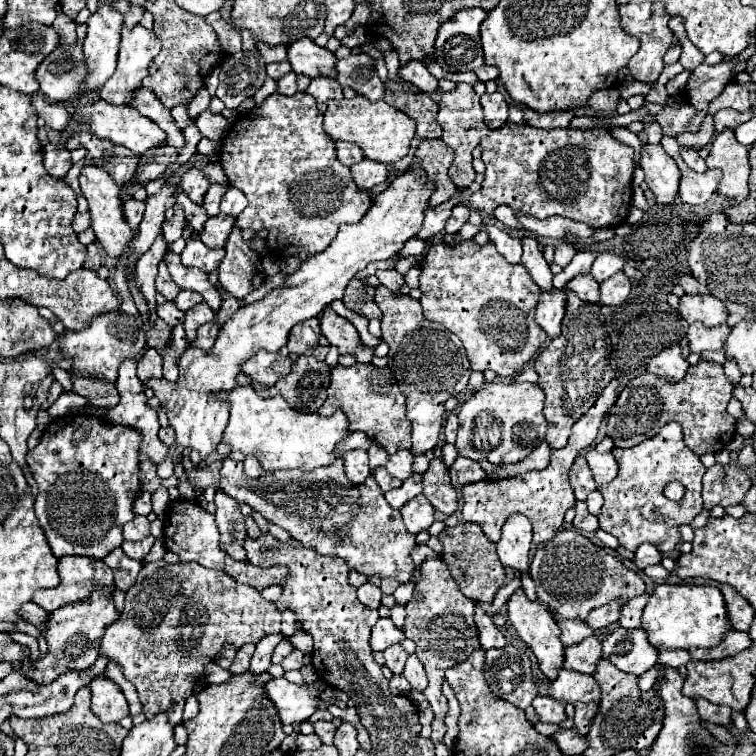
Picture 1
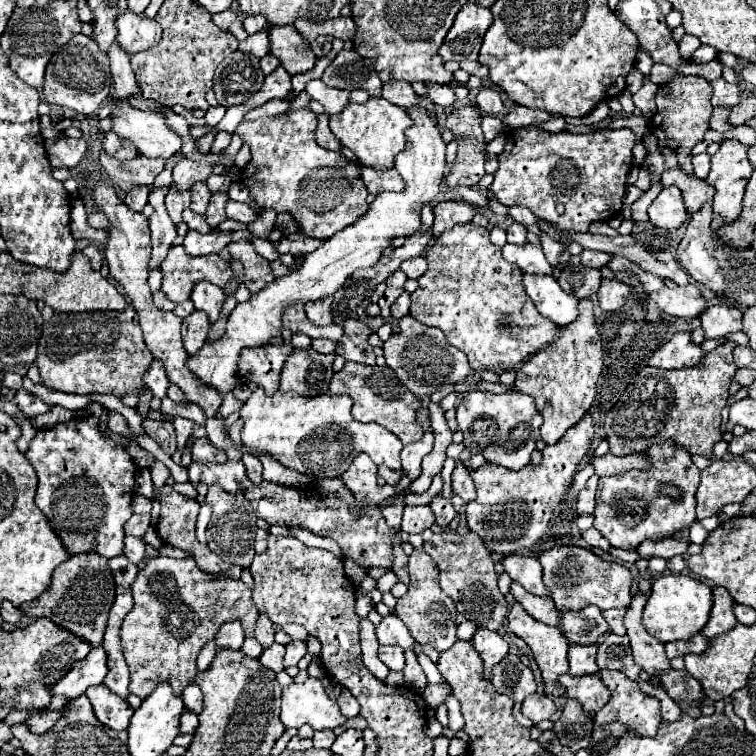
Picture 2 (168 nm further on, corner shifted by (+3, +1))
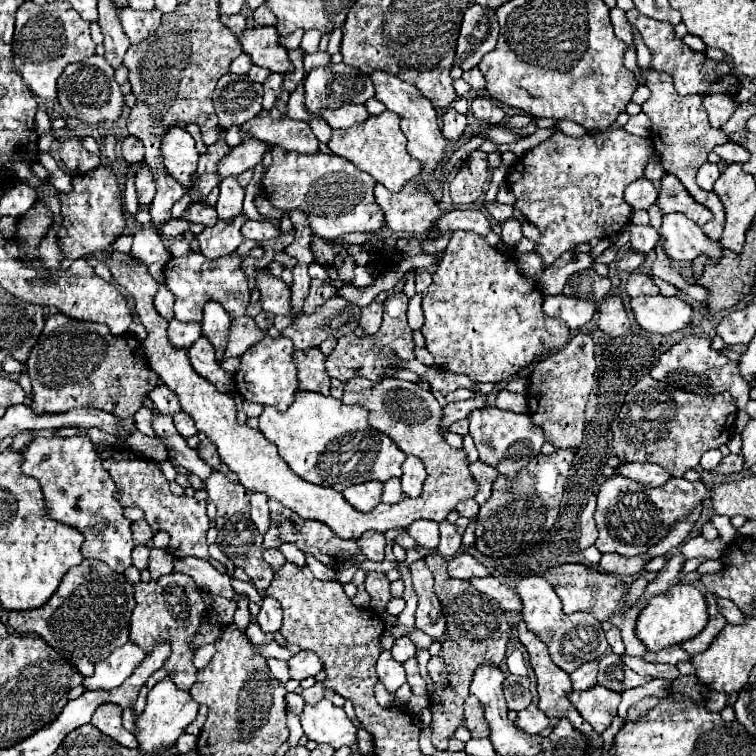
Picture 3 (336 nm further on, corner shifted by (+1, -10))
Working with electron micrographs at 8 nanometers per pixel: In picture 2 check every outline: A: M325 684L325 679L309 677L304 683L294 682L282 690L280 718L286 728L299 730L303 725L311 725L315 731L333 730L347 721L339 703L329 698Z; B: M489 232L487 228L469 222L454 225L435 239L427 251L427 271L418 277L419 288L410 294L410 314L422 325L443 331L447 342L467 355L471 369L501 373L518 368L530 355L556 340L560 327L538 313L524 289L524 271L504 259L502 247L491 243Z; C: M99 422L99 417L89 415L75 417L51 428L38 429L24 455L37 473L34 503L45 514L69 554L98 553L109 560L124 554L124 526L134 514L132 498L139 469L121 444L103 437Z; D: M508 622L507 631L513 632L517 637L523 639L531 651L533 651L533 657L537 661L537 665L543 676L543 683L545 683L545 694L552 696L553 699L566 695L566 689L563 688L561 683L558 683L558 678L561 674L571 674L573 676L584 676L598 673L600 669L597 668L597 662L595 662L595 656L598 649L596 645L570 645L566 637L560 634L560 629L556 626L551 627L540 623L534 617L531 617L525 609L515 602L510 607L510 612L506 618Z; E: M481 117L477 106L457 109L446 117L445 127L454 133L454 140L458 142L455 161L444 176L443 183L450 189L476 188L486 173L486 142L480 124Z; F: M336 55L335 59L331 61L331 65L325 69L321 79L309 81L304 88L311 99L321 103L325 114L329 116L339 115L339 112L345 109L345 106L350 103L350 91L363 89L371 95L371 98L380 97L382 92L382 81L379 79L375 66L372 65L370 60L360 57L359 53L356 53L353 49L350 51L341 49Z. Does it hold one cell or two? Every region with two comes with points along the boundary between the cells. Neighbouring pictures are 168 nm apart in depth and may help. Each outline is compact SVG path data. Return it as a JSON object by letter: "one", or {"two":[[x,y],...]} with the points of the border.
{"A":"one","B":"one","C":"one","D":{"two":[[569,644],[566,653],[568,673]]},"E":"one","F":{"two":[[320,80],[329,86],[348,92]]}}

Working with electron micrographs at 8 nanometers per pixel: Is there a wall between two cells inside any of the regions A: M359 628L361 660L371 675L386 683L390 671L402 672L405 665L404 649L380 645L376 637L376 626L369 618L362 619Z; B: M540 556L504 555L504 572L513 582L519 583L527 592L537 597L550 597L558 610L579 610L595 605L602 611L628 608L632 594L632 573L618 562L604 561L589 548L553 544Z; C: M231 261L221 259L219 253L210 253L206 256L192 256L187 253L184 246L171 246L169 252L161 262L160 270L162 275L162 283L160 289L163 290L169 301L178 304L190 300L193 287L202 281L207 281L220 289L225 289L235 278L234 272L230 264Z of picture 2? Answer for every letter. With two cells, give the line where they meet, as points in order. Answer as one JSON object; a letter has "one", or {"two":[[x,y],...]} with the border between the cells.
{"A":{"two":[[380,645],[377,648],[378,658],[390,670]]},"B":{"two":[[537,557],[541,568],[541,578],[550,596]]},"C":"one"}

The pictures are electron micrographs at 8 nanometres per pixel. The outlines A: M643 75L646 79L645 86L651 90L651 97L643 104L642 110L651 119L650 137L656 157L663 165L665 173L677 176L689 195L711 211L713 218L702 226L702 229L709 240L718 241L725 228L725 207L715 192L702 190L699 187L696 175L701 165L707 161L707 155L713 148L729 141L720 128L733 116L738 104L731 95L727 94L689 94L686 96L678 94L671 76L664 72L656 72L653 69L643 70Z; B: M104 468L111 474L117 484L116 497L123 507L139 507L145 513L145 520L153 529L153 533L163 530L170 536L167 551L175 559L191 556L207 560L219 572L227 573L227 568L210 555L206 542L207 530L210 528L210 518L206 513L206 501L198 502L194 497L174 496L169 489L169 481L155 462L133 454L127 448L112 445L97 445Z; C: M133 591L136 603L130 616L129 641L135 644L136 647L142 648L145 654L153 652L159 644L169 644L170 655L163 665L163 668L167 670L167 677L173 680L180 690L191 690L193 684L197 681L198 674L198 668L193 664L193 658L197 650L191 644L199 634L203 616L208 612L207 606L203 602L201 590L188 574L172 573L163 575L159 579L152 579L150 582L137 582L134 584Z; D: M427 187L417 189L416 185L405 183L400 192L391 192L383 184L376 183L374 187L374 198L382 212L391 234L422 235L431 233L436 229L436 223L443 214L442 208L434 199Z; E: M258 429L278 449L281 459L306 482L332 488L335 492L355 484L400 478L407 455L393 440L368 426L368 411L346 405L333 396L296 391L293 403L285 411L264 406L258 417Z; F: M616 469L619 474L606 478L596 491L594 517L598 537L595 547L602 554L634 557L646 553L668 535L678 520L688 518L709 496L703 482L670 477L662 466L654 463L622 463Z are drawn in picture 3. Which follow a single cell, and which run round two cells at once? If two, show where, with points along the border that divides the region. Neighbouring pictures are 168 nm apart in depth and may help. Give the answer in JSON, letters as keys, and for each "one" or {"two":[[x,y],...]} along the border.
{"A":{"two":[[704,95],[702,105],[709,122],[719,129]]},"B":"one","C":"one","D":"one","E":"one","F":{"two":[[619,474],[651,487],[661,485],[670,477]]}}

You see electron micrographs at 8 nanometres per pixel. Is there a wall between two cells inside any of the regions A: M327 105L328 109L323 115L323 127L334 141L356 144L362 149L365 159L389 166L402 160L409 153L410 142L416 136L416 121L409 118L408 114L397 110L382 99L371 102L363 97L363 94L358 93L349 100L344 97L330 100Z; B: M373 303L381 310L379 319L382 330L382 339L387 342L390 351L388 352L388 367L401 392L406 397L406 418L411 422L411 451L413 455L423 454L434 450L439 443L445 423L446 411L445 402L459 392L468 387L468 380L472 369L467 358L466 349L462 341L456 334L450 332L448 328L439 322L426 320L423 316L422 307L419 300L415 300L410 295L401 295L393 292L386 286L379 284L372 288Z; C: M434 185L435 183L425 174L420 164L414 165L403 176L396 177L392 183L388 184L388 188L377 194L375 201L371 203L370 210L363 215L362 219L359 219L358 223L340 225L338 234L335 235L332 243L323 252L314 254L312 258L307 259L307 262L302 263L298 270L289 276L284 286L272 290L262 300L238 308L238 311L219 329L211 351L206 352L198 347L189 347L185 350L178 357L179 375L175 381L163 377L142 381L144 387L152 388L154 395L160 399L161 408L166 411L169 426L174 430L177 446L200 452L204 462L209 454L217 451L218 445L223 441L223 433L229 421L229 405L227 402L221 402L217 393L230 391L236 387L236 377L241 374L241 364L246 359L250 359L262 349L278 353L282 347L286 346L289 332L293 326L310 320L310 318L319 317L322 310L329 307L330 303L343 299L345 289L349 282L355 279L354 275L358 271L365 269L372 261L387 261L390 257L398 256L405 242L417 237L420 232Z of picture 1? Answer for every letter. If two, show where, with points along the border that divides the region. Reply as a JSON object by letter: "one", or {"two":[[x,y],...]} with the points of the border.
{"A":"one","B":"one","C":"one"}

